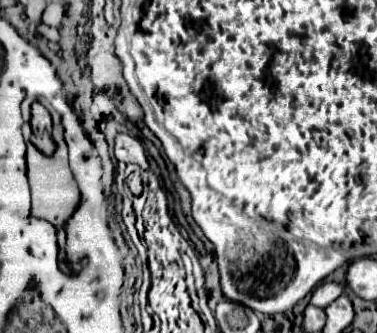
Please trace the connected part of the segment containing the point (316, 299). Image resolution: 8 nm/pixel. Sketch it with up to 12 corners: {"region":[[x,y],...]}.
{"region":[[336,282],[320,284],[310,304],[326,308],[344,288]]}

